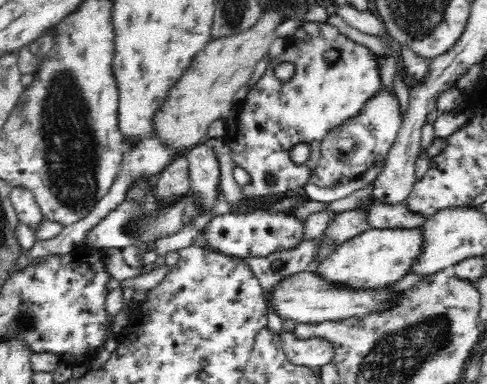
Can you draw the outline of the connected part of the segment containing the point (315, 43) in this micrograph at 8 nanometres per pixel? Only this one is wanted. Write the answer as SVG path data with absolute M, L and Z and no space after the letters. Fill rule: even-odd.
M304 21L294 36L287 41L281 56L268 63L266 71L256 81L256 87L246 94L246 98L236 105L230 118L226 119L228 124L223 139L230 148L230 157L234 165L242 167L250 175L250 182L242 185L240 192L251 202L268 196L281 196L305 186L321 157L322 137L342 121L358 115L364 103L382 87L372 52L368 51L366 46L356 44L342 35L336 26L326 22ZM331 49L337 49L341 54L335 62L327 62L324 57L324 53ZM283 62L289 62L295 67L293 76L287 82L278 79L274 73L274 69ZM297 143L306 143L310 147L310 159L306 163L294 163L289 158L290 149Z

